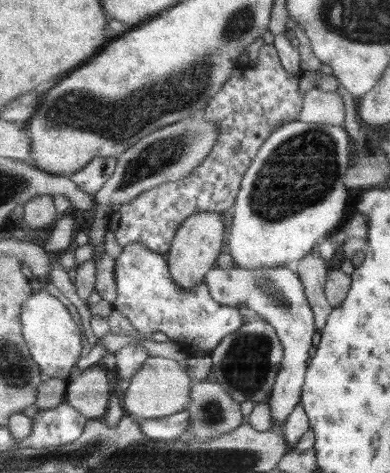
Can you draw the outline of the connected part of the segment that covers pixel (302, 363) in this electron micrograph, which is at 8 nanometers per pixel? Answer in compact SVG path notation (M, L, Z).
M284 264L276 268L257 268L248 270L235 268L213 268L208 272L206 280L211 295L216 302L238 308L244 304L254 312L254 317L262 318L275 326L285 348L285 357L273 391L267 400L272 409L274 423L282 426L288 421L290 414L302 400L305 378L313 351L312 336L318 332L315 325L315 311L307 299L307 287L296 271L295 265Z

